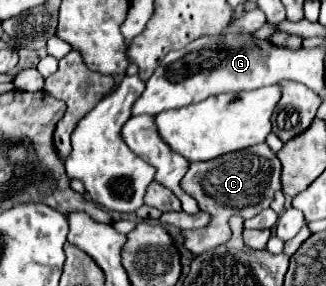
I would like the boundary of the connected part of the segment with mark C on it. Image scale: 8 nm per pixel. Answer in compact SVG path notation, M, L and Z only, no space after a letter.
M257 144L207 162L193 162L181 180L181 188L199 202L201 210L211 214L211 224L207 228L183 232L187 250L193 254L203 254L219 248L231 238L229 216L237 214L251 218L271 204L273 194L281 188L281 162L267 144Z

